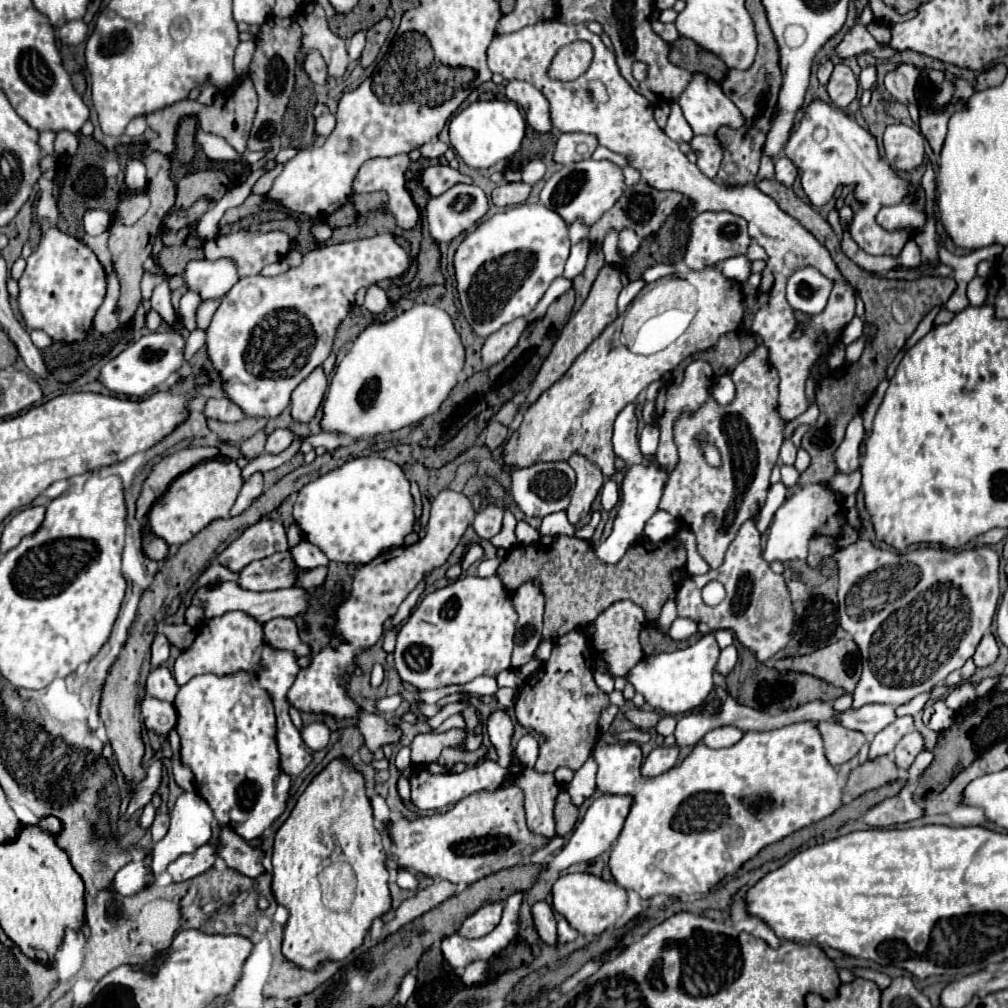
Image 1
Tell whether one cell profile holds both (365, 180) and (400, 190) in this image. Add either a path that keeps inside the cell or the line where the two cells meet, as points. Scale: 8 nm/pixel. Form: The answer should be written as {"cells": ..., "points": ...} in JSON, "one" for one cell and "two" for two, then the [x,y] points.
{"cells":"one","points":[[376,173]]}

